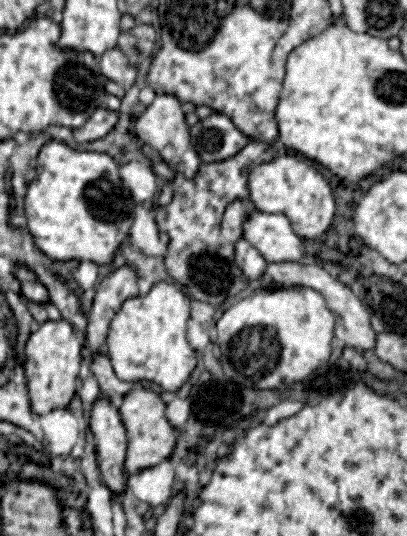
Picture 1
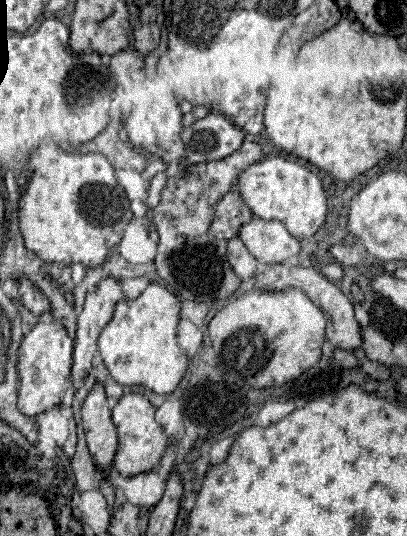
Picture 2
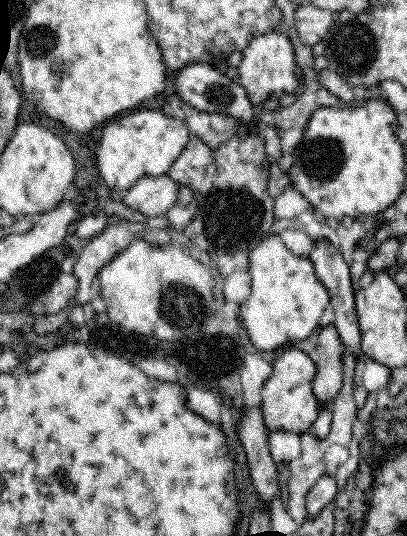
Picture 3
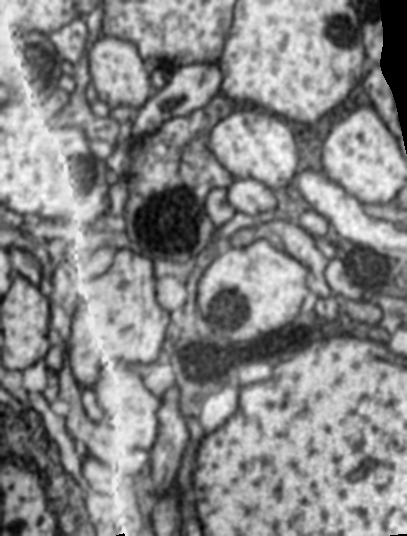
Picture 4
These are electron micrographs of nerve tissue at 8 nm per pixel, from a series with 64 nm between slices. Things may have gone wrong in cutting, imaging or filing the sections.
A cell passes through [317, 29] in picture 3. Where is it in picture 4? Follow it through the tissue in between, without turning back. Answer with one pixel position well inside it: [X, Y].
[69, 42]

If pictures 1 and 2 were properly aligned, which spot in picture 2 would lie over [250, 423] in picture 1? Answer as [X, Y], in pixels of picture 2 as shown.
[242, 424]

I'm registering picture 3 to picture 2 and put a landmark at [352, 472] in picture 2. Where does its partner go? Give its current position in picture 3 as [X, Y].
[75, 427]

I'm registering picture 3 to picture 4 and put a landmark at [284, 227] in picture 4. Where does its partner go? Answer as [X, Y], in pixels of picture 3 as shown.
[117, 230]

